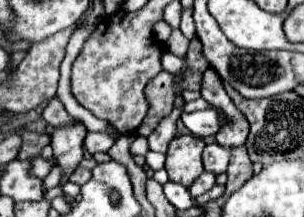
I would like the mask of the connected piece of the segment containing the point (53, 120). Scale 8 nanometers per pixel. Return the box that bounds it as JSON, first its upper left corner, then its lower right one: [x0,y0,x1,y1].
[43,98,73,126]

